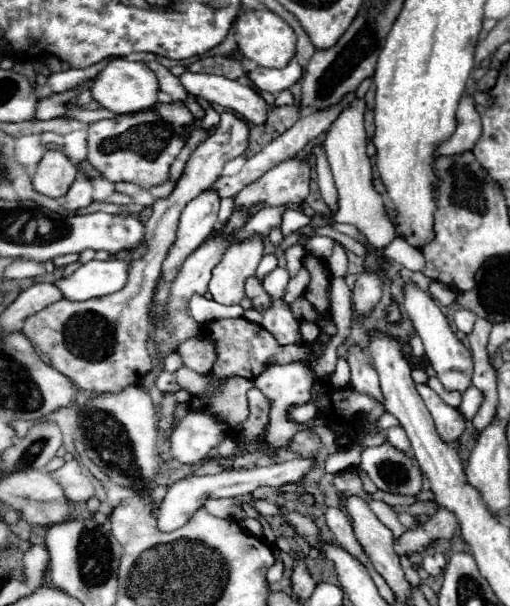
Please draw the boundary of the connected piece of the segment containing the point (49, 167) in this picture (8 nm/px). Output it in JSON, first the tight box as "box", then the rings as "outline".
{"box":[33,151,77,199],"outline":[[[47,151],[33,175],[33,187],[51,199],[63,197],[77,177],[77,167],[63,151]]]}

